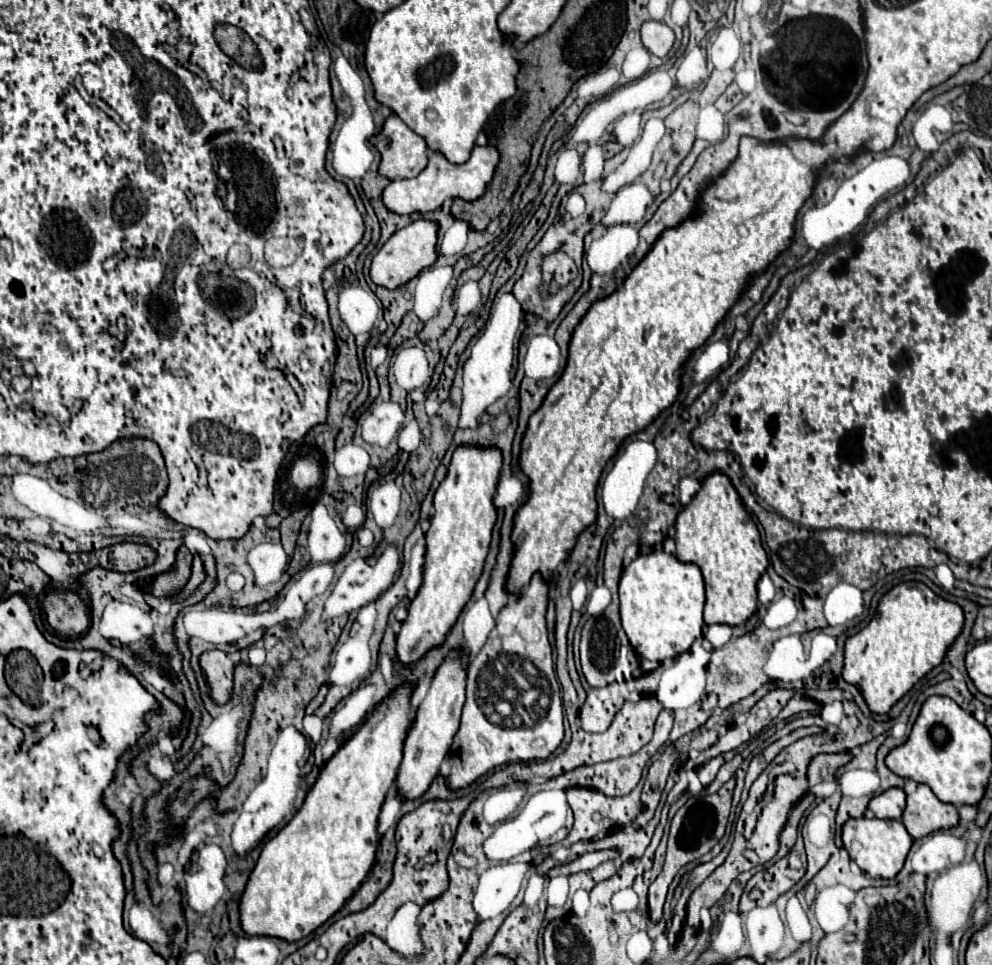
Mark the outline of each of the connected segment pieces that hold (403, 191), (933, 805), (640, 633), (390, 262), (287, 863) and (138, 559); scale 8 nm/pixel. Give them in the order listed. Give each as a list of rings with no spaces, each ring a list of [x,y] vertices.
[[[475,147],[469,161],[461,165],[447,163],[447,159],[443,159],[443,155],[439,153],[429,153],[429,163],[417,177],[393,179],[383,189],[383,205],[395,215],[411,215],[435,211],[443,205],[445,199],[463,199],[473,203],[485,193],[485,185],[491,181],[491,175],[495,171],[495,163],[499,163],[499,155],[495,155],[493,147]]]
[[[919,783],[917,789],[907,795],[901,821],[913,839],[921,839],[933,831],[955,827],[959,815],[955,805],[939,801],[927,785]]]
[[[653,549],[639,553],[621,575],[619,581],[621,621],[635,651],[653,661],[665,661],[687,651],[701,629],[705,585],[701,569],[695,563],[683,563],[673,553]]]
[[[413,221],[405,229],[399,229],[373,257],[369,275],[375,285],[385,287],[385,289],[397,289],[403,287],[407,281],[411,281],[421,269],[429,267],[435,263],[437,253],[435,253],[435,243],[437,243],[437,223],[433,221]]]
[[[403,685],[399,691],[391,693],[379,709],[359,727],[359,731],[347,739],[339,751],[325,763],[315,785],[305,797],[303,807],[293,815],[293,819],[273,837],[269,839],[259,855],[259,861],[249,875],[245,891],[239,901],[239,917],[241,929],[247,935],[265,935],[277,937],[283,941],[299,941],[321,927],[333,913],[337,913],[351,895],[359,889],[367,871],[373,867],[379,837],[377,837],[377,815],[381,811],[385,793],[395,781],[399,763],[401,763],[401,747],[409,725],[409,697],[411,687]]]
[[[115,543],[111,547],[91,553],[93,565],[101,565],[111,571],[137,571],[147,563],[153,563],[155,551],[139,543]]]

